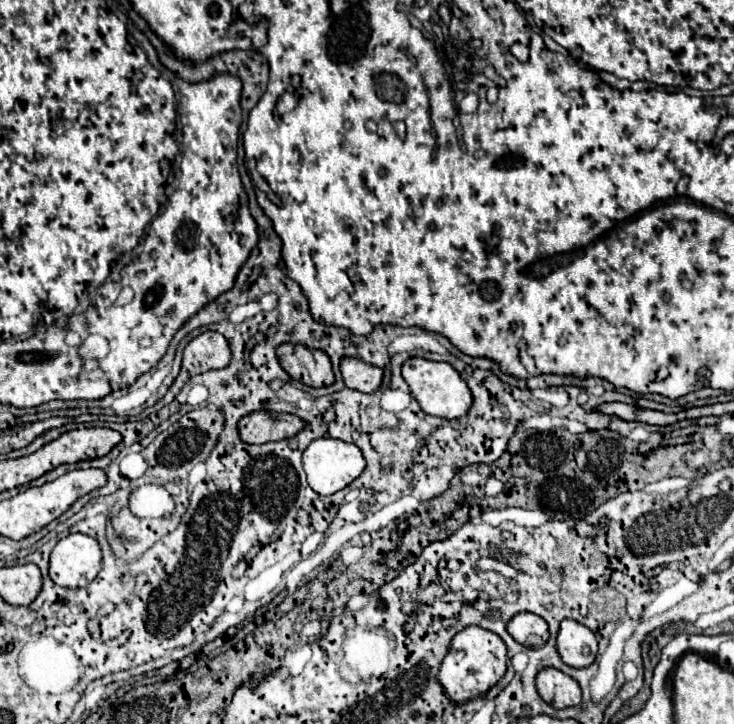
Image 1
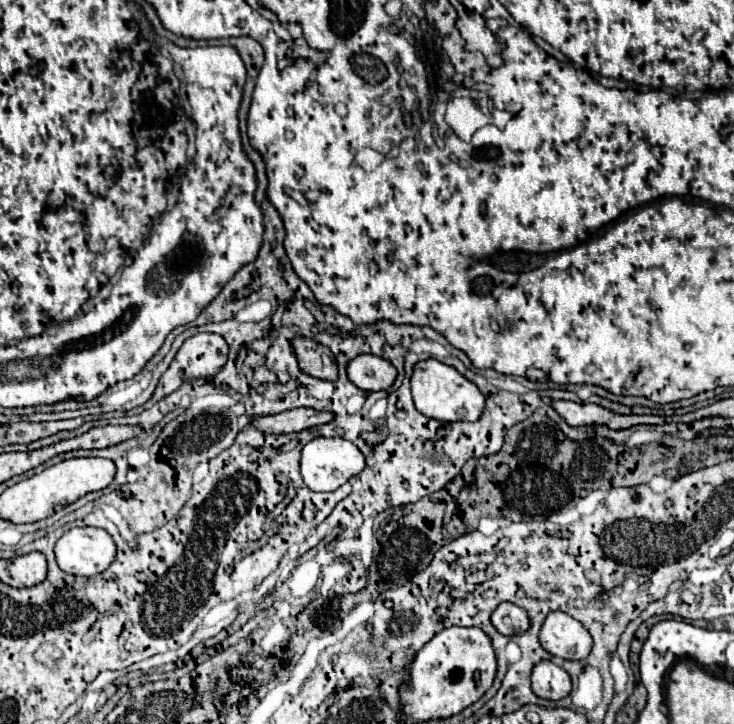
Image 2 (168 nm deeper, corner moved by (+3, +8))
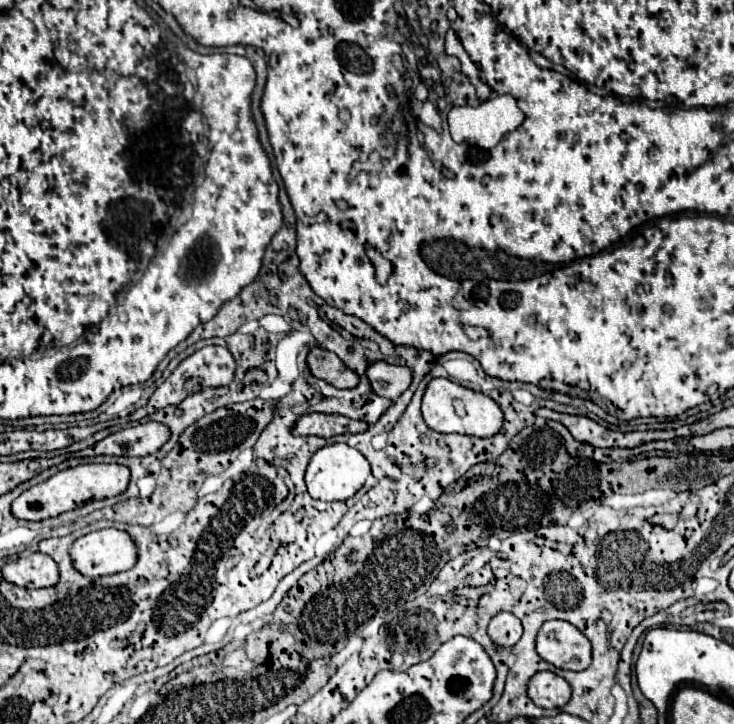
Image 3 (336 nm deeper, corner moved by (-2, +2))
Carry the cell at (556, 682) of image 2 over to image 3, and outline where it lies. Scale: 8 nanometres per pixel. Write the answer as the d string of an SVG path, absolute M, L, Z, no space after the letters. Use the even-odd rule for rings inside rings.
M537 672L529 680L527 694L541 708L563 708L571 698L571 686L553 672Z

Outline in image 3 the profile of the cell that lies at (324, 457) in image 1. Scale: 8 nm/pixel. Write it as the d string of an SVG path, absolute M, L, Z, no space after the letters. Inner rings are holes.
M331 444L331 446L323 446L311 456L305 482L309 494L317 500L347 500L365 484L369 476L371 476L371 466L359 450L347 444Z

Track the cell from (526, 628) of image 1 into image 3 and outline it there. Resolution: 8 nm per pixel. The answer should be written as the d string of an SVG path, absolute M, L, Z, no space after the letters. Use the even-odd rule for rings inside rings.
M499 612L489 622L487 634L499 646L515 646L521 640L523 626L521 626L521 620L515 614L511 614L511 612Z

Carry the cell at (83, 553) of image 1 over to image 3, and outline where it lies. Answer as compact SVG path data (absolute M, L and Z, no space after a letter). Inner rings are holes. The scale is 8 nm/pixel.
M105 528L77 538L69 556L79 574L97 578L129 570L137 560L137 550L129 534Z

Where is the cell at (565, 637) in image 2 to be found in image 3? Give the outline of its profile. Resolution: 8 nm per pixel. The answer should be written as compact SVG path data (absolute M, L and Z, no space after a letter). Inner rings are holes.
M547 620L537 634L537 654L563 670L585 670L591 664L591 642L565 620Z

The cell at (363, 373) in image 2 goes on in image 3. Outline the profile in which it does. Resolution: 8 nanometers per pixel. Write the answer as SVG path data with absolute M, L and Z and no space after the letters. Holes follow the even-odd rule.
M373 362L367 370L367 378L377 396L395 400L409 388L411 370L405 366L391 366L387 362Z

